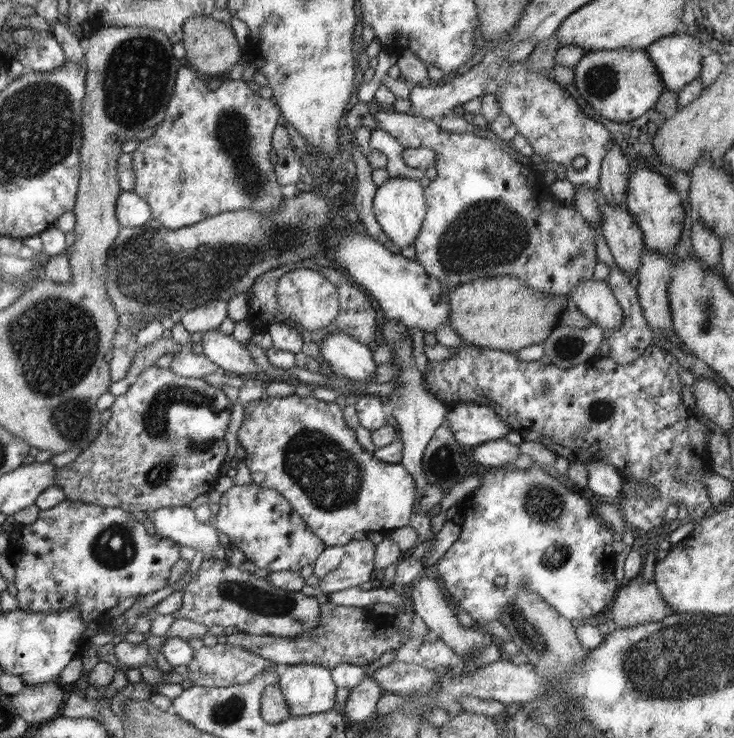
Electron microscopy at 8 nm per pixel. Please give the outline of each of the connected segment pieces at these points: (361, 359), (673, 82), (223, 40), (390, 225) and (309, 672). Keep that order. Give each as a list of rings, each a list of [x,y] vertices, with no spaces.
[[[334,331],[333,333],[328,333],[327,337],[321,340],[320,346],[320,359],[326,360],[333,372],[340,377],[364,382],[375,375],[377,364],[374,362],[370,347],[368,347],[368,344],[356,340],[353,336]]]
[[[681,30],[658,39],[645,51],[660,72],[665,88],[679,92],[701,75],[706,50],[696,36]]]
[[[196,15],[184,21],[184,44],[187,64],[198,74],[208,78],[216,74],[230,72],[242,56],[242,48],[230,28],[230,23],[216,20],[212,16]]]
[[[392,178],[377,188],[373,198],[373,211],[384,234],[390,238],[390,242],[402,250],[404,247],[413,246],[414,241],[420,235],[427,215],[427,204],[425,188],[420,185],[419,181],[408,178]]]
[[[294,664],[282,668],[280,682],[277,684],[284,693],[284,698],[291,710],[292,718],[304,715],[328,712],[334,708],[334,696],[336,696],[336,686],[330,678],[330,669],[318,664]]]

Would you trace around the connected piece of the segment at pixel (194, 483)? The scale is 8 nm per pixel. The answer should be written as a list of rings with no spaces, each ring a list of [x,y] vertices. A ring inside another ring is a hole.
[[[152,365],[144,370],[142,374],[139,374],[126,394],[116,397],[109,412],[111,415],[106,424],[106,430],[98,435],[97,439],[90,446],[82,449],[75,460],[57,470],[55,484],[62,489],[66,499],[72,501],[79,500],[86,504],[101,504],[104,507],[121,508],[125,509],[126,512],[137,515],[166,507],[188,507],[190,500],[194,500],[196,496],[209,494],[214,490],[216,478],[220,476],[220,466],[222,466],[222,462],[226,458],[226,440],[224,440],[224,436],[226,436],[228,424],[230,424],[230,414],[232,414],[232,402],[228,400],[228,396],[217,386],[210,385],[209,381],[205,381],[203,378],[183,377],[175,373],[170,367],[161,368]]]

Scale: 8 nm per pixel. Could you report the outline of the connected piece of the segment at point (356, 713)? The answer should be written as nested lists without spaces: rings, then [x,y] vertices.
[[[367,676],[358,686],[349,690],[350,694],[346,700],[346,716],[352,722],[364,721],[374,716],[376,703],[385,693],[381,686]]]

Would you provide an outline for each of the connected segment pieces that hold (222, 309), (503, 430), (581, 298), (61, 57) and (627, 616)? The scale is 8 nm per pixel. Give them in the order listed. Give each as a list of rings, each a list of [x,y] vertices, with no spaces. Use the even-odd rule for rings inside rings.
[[[211,300],[204,306],[187,310],[182,314],[181,322],[184,328],[192,334],[219,329],[220,325],[228,318],[227,302]]]
[[[477,403],[449,405],[447,425],[456,442],[466,449],[502,439],[512,429],[491,408]]]
[[[594,279],[578,283],[571,294],[569,296],[571,306],[585,313],[593,321],[593,324],[601,326],[606,332],[617,331],[620,328],[620,324],[624,324],[622,308],[618,306],[619,302],[617,297],[614,296],[613,289],[604,280],[598,281]]]
[[[31,30],[32,40],[26,42],[17,52],[26,71],[48,72],[61,67],[67,57],[53,33]]]
[[[641,574],[624,583],[608,612],[612,614],[612,627],[624,629],[660,621],[669,609],[654,580],[645,580]]]

